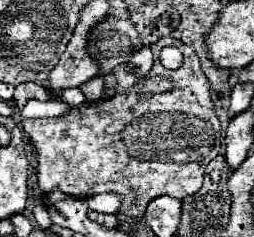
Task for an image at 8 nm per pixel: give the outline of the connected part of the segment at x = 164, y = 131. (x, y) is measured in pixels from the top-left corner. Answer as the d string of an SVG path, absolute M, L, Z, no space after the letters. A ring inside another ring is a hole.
M165 37L155 45L151 45L151 51L153 51L155 65L150 75L171 79L175 85L171 93L151 95L147 99L141 99L139 103L115 103L117 97L115 95L112 99L99 99L95 103L83 103L79 107L71 107L71 113L65 117L39 117L39 119L23 121L23 129L31 137L37 149L37 163L39 163L37 177L39 177L39 189L43 193L49 193L59 187L67 195L81 197L81 199L93 197L97 193L117 193L121 197L135 197L135 199L123 199L121 215L141 219L151 199L161 195L185 199L201 189L205 167L209 165L211 159L219 155L219 147L221 147L219 141L221 123L217 119L215 105L211 101L209 79L201 71L197 53L185 43L179 43L177 39ZM167 45L181 49L185 57L183 65L177 71L169 71L159 61L159 53Z

